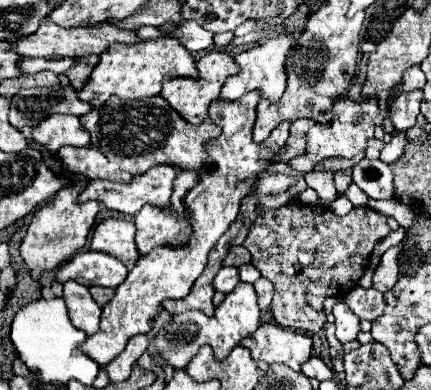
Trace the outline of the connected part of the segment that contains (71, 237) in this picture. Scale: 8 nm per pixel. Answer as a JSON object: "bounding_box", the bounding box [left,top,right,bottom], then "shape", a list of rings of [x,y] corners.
{"bounding_box":[19,184,99,270],"shape":[[[79,184],[67,186],[61,192],[57,192],[49,202],[41,204],[33,212],[31,224],[29,224],[27,234],[19,248],[21,258],[29,270],[33,270],[37,266],[41,270],[55,270],[57,266],[67,262],[75,252],[79,252],[85,246],[89,230],[95,224],[95,216],[99,212],[99,204],[97,202],[77,204],[77,196],[81,190],[83,188],[79,188]]]}

